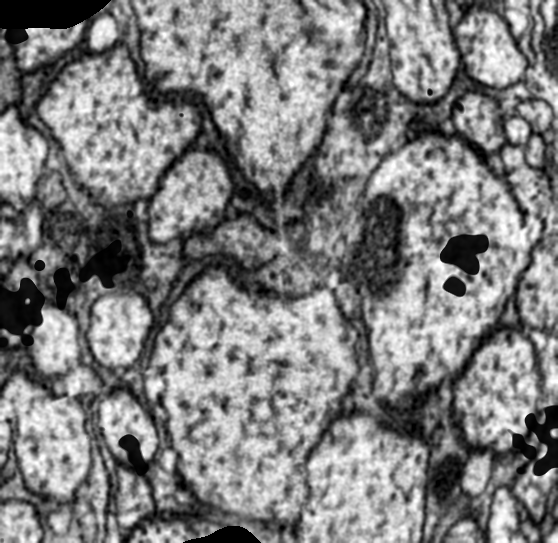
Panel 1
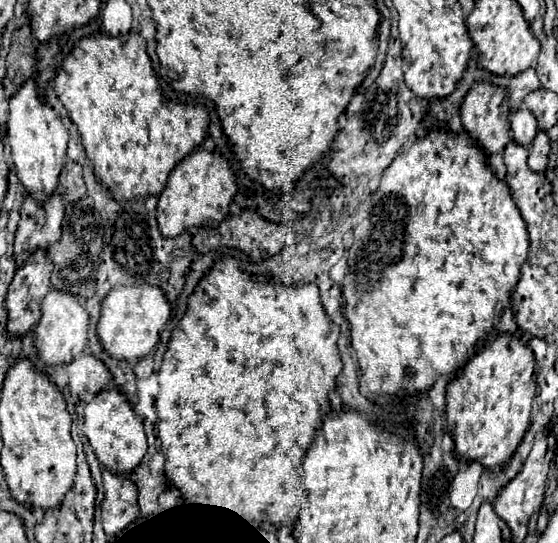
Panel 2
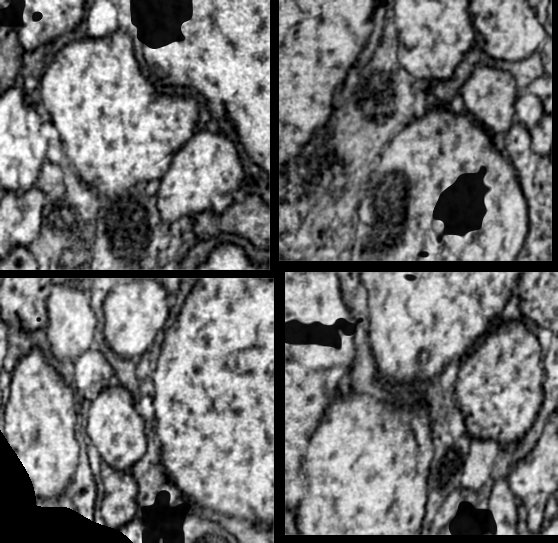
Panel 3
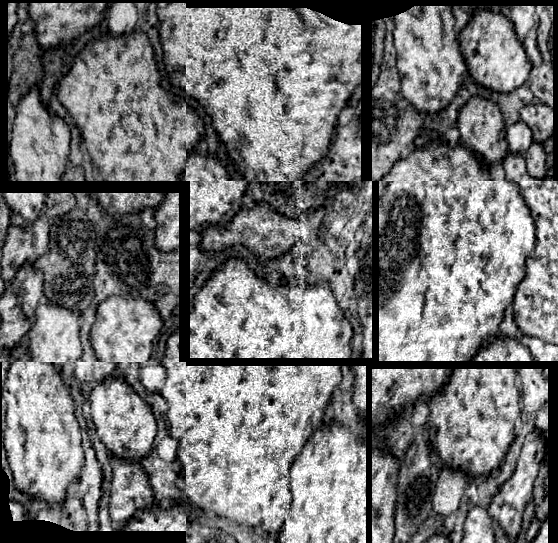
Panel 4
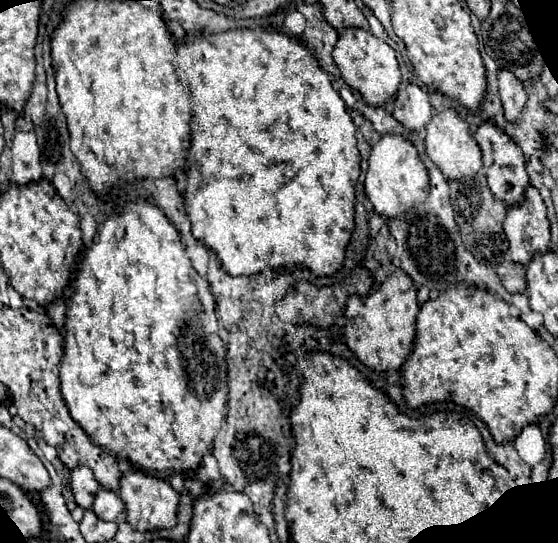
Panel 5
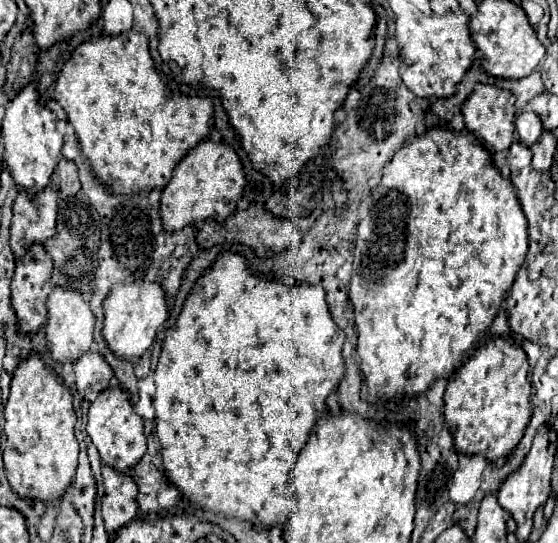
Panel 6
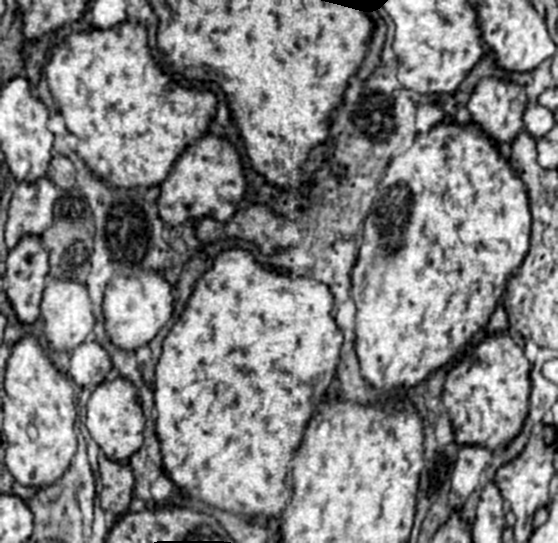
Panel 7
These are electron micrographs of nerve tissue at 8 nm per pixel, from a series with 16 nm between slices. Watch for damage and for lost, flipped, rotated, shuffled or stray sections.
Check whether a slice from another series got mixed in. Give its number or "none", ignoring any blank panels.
none

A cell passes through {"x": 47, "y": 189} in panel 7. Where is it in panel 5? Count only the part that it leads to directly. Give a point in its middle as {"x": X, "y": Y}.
{"x": 525, "y": 228}

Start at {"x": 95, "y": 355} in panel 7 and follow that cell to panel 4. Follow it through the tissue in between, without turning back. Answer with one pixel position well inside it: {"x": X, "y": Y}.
{"x": 94, "y": 363}

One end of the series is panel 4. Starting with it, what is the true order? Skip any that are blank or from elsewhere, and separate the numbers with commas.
4, 1, 2, 6, 3, 5, 7

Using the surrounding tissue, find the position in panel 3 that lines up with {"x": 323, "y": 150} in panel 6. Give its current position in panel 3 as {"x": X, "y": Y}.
{"x": 323, "y": 133}

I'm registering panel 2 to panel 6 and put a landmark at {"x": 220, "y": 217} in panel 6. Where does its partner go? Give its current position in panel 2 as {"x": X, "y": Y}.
{"x": 213, "y": 221}

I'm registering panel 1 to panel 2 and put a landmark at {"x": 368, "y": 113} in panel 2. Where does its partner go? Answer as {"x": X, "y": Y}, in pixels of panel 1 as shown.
{"x": 354, "y": 110}

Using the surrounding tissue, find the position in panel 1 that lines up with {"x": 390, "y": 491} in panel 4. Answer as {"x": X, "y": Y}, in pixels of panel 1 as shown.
{"x": 421, "y": 475}

